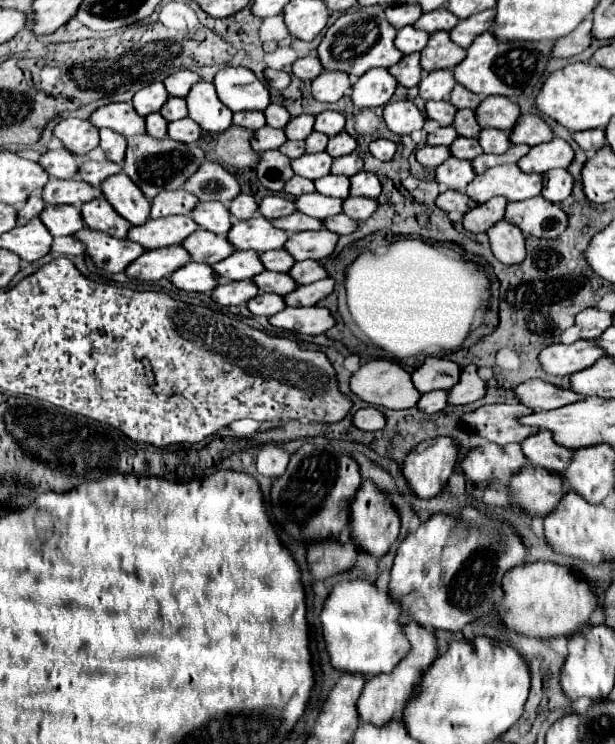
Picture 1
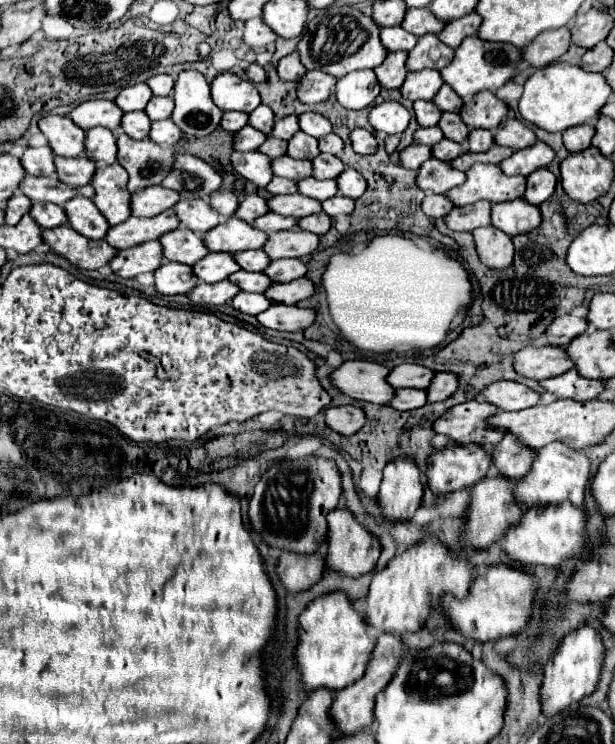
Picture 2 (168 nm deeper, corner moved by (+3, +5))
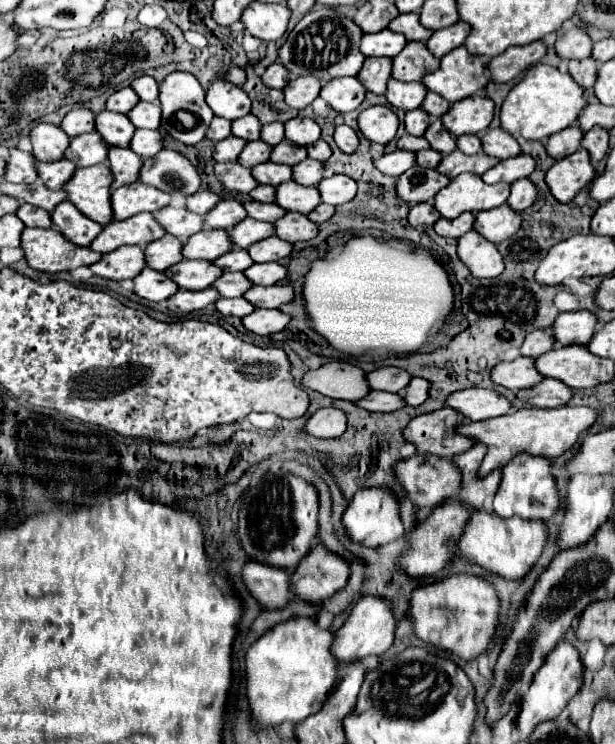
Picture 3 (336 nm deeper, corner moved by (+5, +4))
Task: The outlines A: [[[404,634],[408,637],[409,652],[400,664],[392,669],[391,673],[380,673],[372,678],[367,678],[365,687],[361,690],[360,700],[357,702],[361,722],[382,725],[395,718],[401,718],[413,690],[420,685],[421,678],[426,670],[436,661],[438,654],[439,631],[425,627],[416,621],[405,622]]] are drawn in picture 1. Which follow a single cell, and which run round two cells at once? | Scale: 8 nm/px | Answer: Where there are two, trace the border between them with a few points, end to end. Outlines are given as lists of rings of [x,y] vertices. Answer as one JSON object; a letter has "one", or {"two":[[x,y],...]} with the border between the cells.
{"A":"one"}

